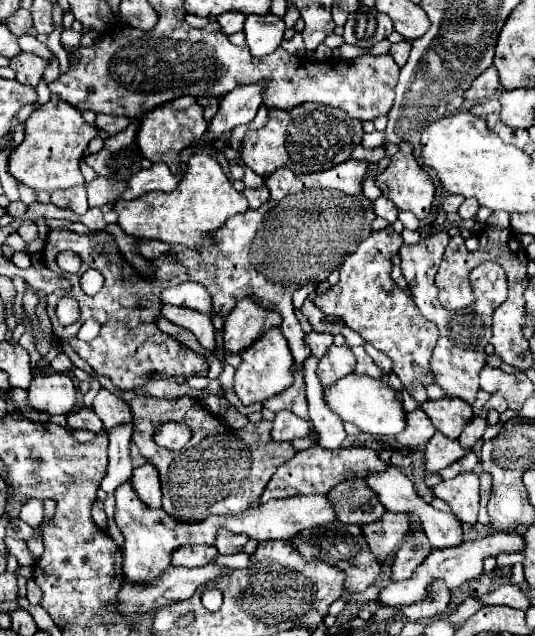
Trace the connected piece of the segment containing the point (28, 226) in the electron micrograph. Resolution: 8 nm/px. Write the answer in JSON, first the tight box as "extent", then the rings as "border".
{"extent":[18,223,38,243],"border":[[[24,223],[24,225],[20,225],[20,227],[18,227],[18,235],[20,235],[26,243],[34,241],[34,239],[38,237],[38,227],[36,227],[36,223]]]}

